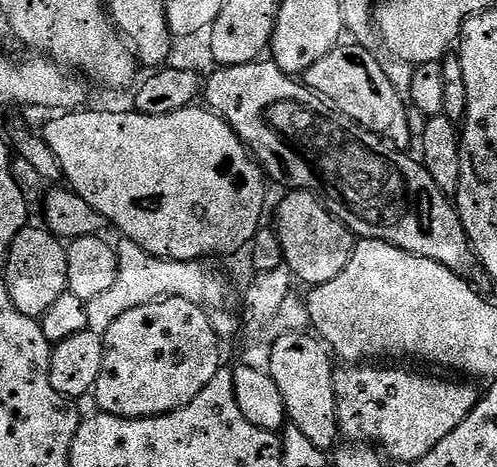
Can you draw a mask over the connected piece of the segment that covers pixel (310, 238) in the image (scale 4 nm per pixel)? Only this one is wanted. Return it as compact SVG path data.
M294 189L286 193L288 195L279 203L277 224L285 266L294 273L300 284L318 285L333 281L333 277L337 277L337 273L341 273L351 260L357 242L356 236L352 235L345 224L336 219L313 193Z

